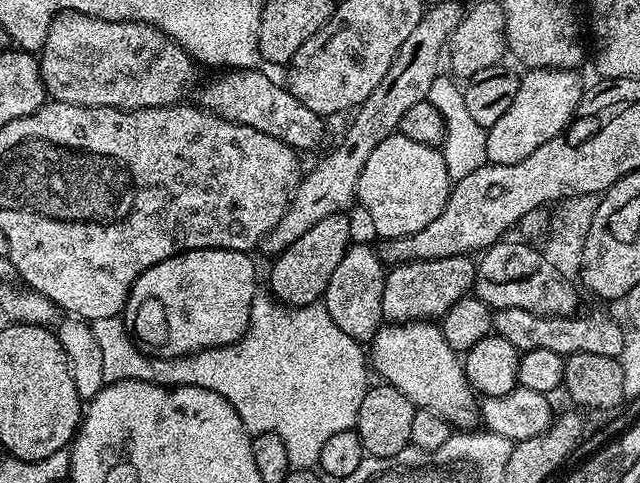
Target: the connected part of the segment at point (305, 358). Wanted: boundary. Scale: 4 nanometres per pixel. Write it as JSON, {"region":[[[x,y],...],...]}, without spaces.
{"region":[[[266,292],[254,297],[250,327],[233,346],[217,346],[211,350],[201,350],[199,354],[185,354],[179,358],[159,358],[139,346],[132,337],[127,323],[121,317],[95,318],[92,325],[96,344],[100,348],[107,384],[122,380],[151,382],[157,386],[195,386],[208,392],[216,392],[236,408],[240,420],[251,434],[275,434],[284,440],[284,448],[294,456],[298,454],[298,442],[320,444],[333,436],[336,423],[334,414],[342,410],[338,402],[346,398],[349,386],[358,386],[368,374],[368,354],[363,343],[357,342],[348,332],[343,332],[328,316],[325,305],[283,306],[277,298]]]}

